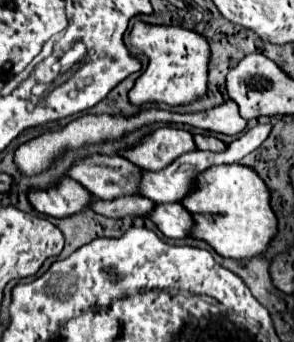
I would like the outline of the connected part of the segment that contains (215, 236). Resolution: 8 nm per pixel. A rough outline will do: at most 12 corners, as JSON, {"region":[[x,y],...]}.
{"region":[[247,165],[199,175],[193,235],[253,259],[275,239],[271,191]]}

